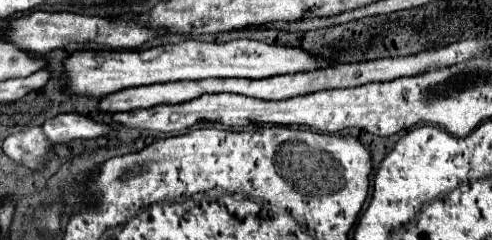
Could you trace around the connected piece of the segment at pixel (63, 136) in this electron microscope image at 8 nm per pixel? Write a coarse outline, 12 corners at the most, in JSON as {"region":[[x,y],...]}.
{"region":[[61,113],[41,125],[51,143],[93,139],[109,127],[79,113]]}

